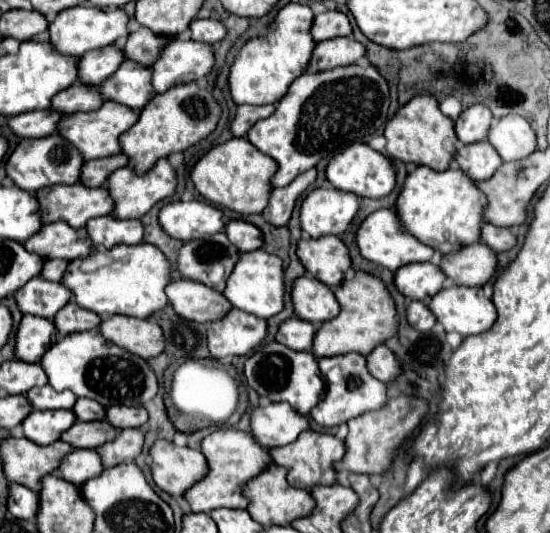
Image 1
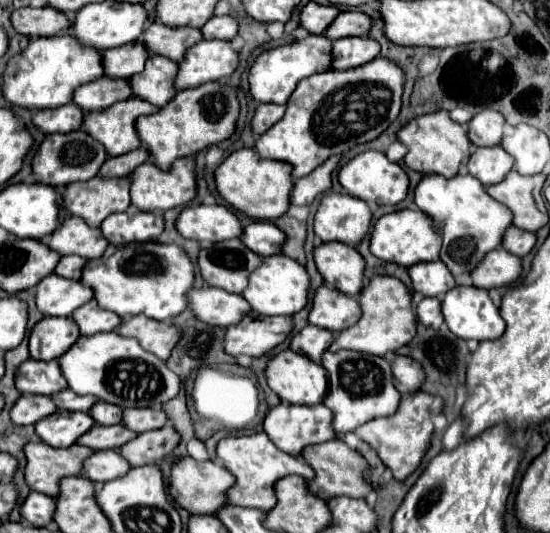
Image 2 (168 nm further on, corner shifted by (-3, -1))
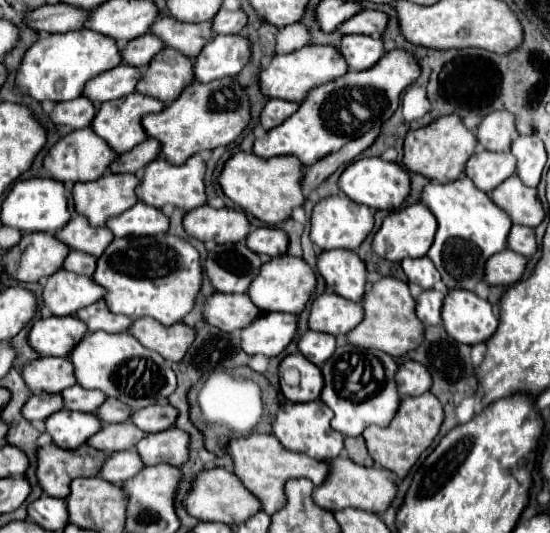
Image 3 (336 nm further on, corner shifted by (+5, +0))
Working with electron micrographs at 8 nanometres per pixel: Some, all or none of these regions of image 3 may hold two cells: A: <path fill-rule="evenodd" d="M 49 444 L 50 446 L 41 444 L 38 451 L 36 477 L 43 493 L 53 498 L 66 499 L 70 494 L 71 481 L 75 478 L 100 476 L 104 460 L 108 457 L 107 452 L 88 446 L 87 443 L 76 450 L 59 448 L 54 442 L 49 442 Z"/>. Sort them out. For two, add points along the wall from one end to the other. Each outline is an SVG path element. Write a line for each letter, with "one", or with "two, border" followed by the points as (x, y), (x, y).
A: one

